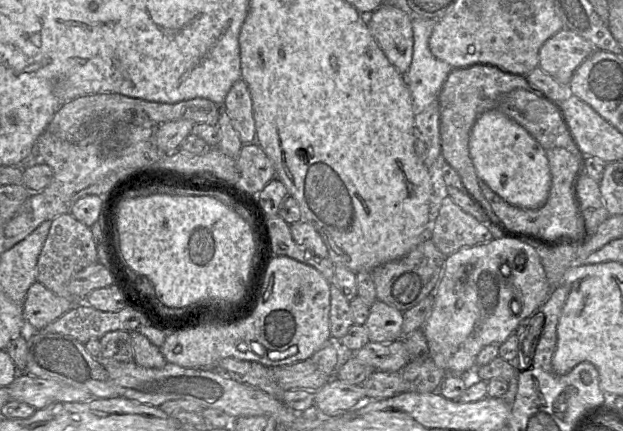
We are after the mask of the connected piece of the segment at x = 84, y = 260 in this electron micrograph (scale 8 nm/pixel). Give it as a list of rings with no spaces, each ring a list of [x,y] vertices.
[[[70,213],[54,218],[38,258],[37,281],[59,297],[75,304],[83,303],[70,293],[69,283],[76,273],[95,263],[98,263],[98,254],[91,227],[78,221]]]

